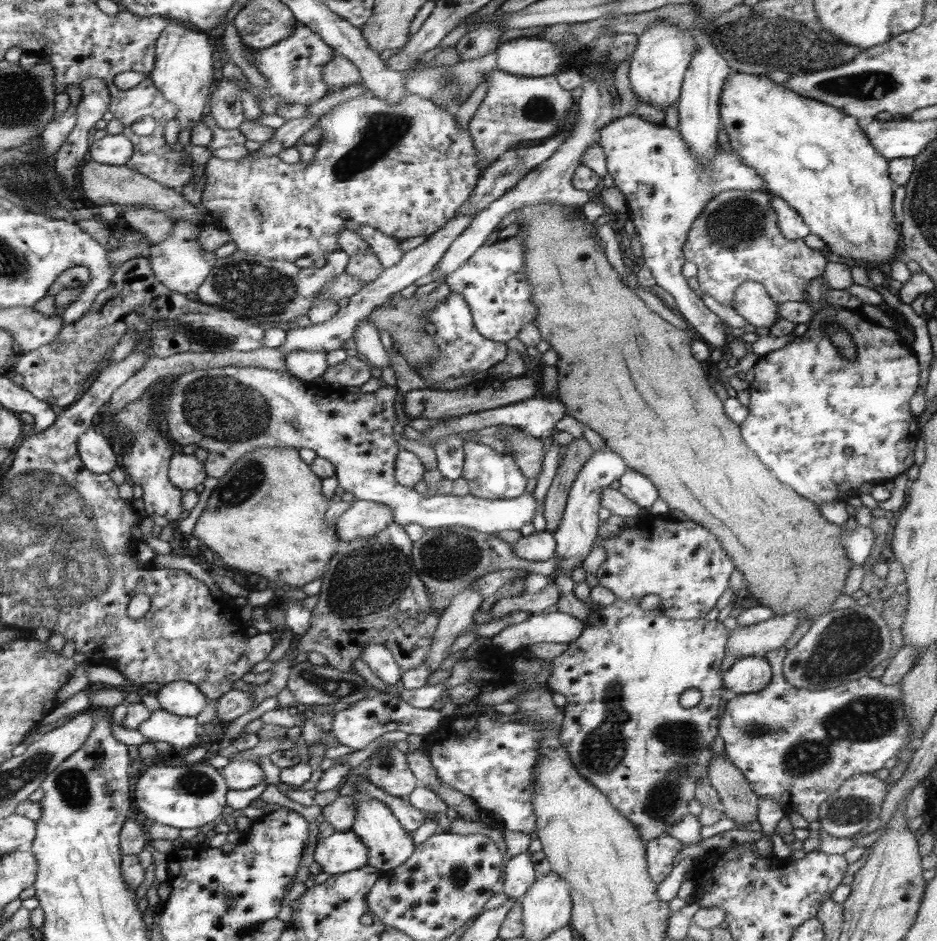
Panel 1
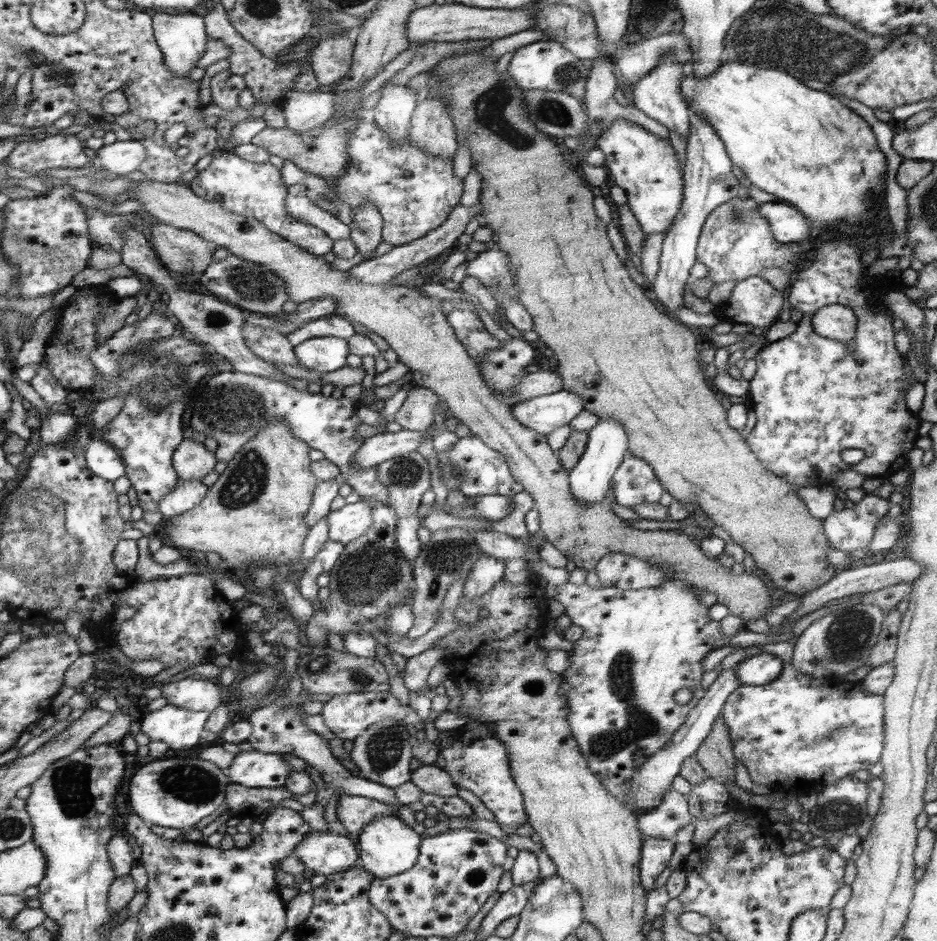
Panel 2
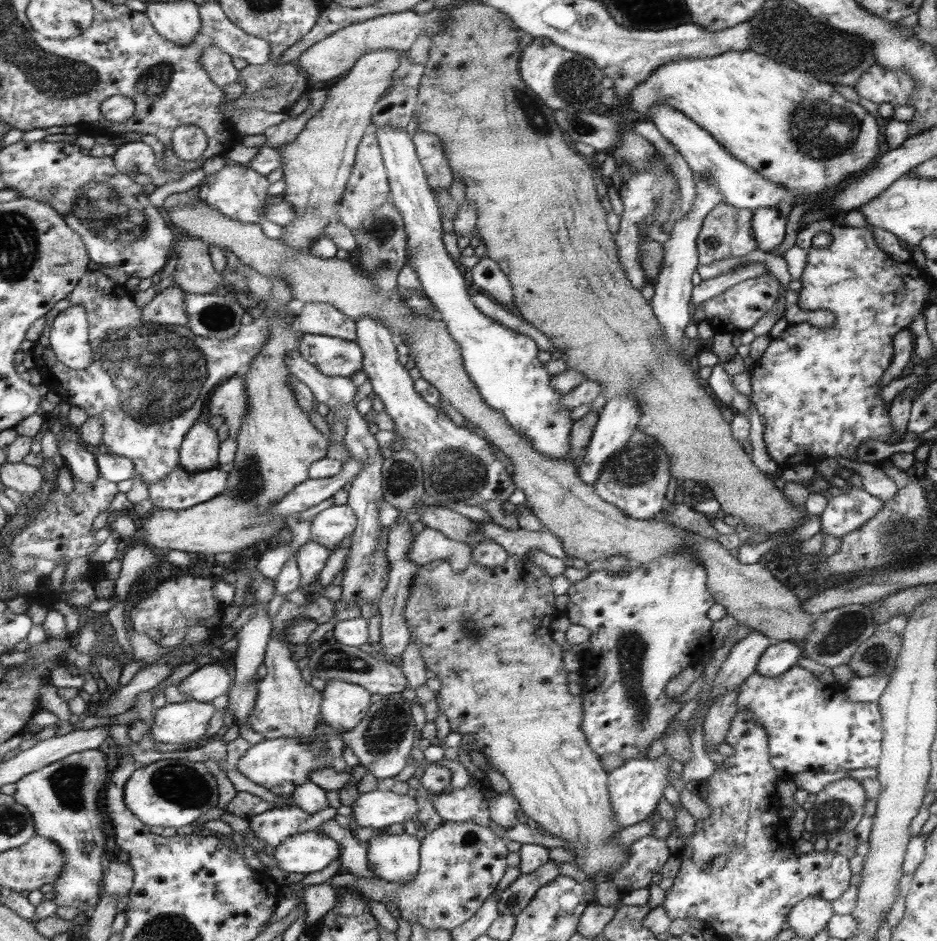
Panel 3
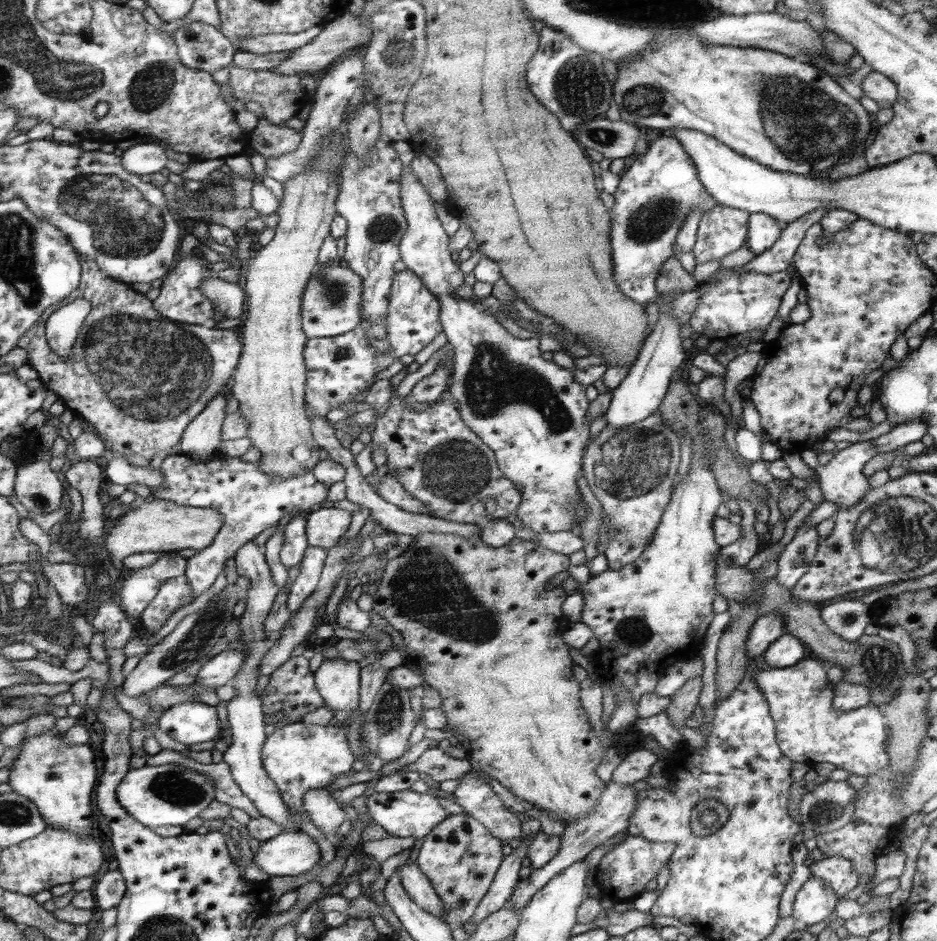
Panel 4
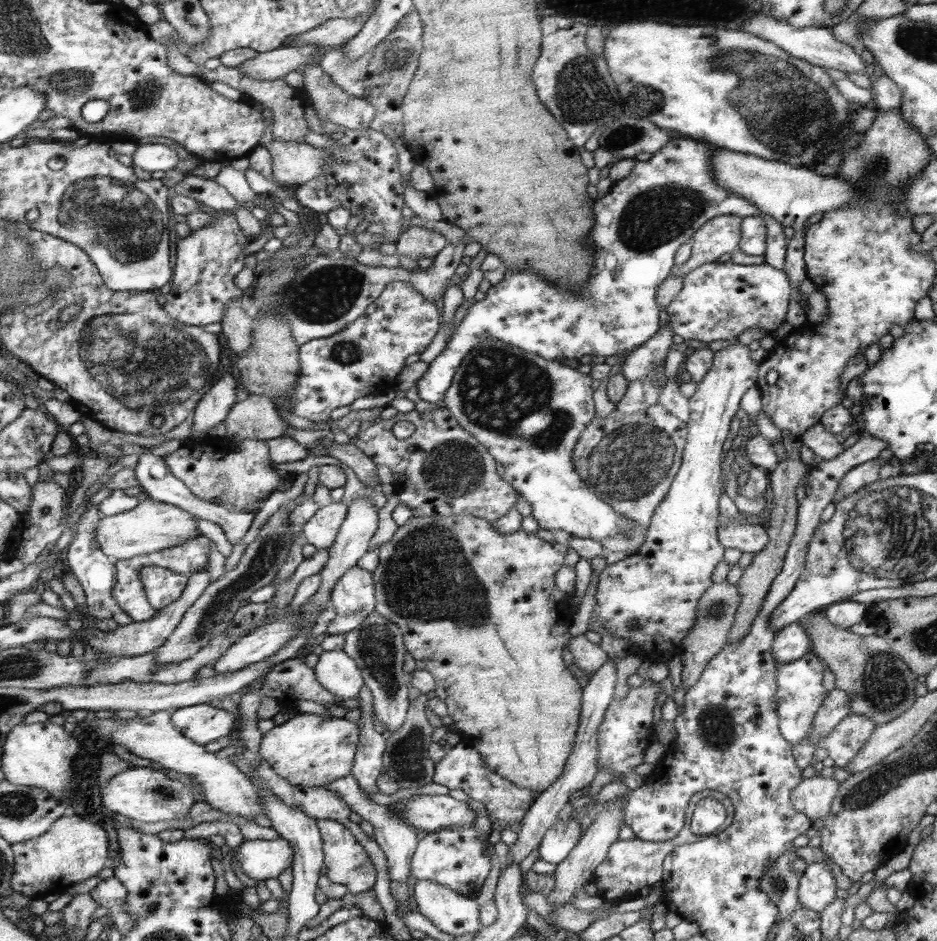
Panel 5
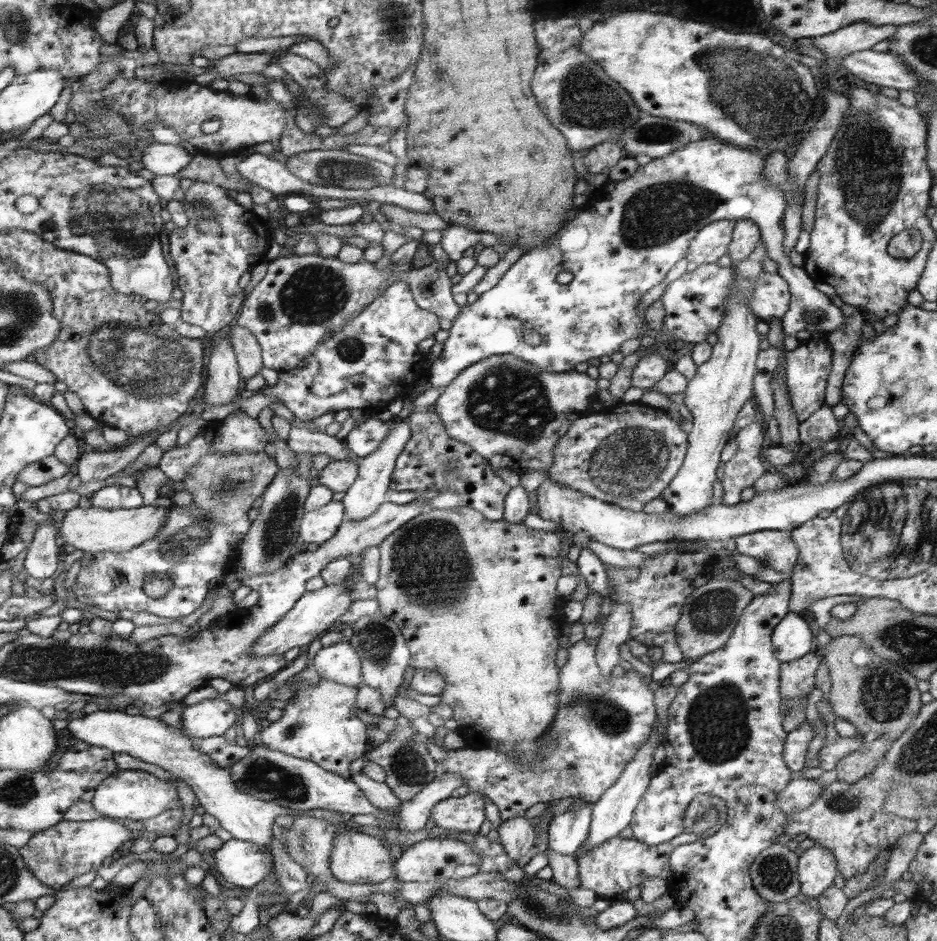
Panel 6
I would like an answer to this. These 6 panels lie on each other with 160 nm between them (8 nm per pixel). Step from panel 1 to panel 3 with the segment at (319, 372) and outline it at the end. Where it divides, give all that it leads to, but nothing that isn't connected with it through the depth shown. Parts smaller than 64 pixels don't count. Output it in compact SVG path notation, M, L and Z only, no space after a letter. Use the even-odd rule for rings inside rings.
M306 333L300 338L297 349L310 364L328 376L351 378L364 366L364 352L356 341Z

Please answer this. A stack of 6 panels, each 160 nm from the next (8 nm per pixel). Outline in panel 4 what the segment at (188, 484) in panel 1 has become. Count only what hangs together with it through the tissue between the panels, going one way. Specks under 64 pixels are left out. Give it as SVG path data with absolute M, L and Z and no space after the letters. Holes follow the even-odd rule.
M219 394L209 402L204 412L194 418L180 441L182 455L190 456L194 460L204 460L218 450L218 444L222 442L220 426L226 418L224 408L226 400Z

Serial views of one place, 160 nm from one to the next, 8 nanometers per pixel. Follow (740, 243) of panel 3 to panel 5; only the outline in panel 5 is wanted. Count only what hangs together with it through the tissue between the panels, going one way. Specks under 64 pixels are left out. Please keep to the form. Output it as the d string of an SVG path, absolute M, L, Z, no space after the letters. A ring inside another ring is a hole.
M722 216L712 218L694 234L691 242L691 255L684 264L672 267L673 276L684 276L699 266L716 262L722 254L736 252L740 248L740 216Z

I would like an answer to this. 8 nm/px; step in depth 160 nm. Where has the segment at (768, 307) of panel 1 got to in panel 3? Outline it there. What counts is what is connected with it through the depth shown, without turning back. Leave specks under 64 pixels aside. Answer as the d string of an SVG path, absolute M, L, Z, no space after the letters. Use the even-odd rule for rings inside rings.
M760 276L736 284L716 298L702 303L705 319L718 333L731 333L751 329L768 310L775 306L780 294L780 282L774 276Z

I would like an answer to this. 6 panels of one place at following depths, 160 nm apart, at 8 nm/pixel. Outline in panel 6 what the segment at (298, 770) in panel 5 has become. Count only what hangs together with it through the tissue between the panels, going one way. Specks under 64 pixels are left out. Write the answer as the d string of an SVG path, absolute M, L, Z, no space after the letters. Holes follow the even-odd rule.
M321 678L314 685L294 683L293 690L295 695L282 709L282 717L260 729L258 742L270 750L313 761L327 772L350 778L350 765L367 753L370 744L366 737L367 723L352 710L358 707L359 688L346 687L328 678Z

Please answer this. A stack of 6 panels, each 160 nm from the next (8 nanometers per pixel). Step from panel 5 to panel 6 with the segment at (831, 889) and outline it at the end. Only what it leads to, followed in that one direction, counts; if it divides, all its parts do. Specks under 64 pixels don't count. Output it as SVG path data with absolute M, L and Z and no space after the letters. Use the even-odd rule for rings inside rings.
M817 842L799 854L797 867L801 892L811 898L817 898L834 883L837 872L836 859L831 850Z

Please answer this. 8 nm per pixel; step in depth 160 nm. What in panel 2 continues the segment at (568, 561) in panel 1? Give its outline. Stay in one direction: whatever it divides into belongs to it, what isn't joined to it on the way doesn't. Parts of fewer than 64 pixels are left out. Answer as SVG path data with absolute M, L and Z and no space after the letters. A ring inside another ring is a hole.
M616 419L598 420L596 426L587 432L588 442L576 466L569 471L569 482L572 493L579 502L593 504L606 498L610 492L613 477L616 476L622 461L629 452L629 437L626 428Z

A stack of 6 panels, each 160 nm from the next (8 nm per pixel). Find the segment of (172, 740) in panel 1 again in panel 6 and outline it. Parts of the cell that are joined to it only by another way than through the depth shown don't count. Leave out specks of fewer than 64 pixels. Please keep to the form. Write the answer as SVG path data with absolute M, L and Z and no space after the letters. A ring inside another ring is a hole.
M223 696L204 700L183 708L181 724L185 732L194 738L210 738L223 735L236 722L238 714Z

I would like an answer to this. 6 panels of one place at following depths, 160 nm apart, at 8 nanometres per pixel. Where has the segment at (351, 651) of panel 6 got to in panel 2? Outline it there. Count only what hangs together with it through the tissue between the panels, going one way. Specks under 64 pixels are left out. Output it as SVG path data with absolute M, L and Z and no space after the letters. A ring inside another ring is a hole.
M389 691L386 692L370 692L370 693L351 693L340 694L332 697L329 702L324 703L324 708L320 714L328 728L338 738L342 740L354 740L361 736L370 726L384 720L385 718L393 717L394 720L401 722L408 730L417 728L424 729L423 718L412 708L400 704Z

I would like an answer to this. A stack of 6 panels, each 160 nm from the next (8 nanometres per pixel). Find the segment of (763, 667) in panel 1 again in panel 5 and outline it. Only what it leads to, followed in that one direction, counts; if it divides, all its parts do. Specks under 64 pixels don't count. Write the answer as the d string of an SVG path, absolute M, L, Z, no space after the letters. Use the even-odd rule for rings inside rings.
M800 622L790 623L776 633L772 644L772 655L780 663L790 663L811 653L810 637Z

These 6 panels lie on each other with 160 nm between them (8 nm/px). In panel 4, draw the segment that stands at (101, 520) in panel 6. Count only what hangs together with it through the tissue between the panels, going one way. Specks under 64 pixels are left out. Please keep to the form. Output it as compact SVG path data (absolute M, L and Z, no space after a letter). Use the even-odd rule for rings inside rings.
M150 498L138 509L126 514L107 527L105 544L115 568L124 569L122 560L138 552L172 553L184 548L201 551L208 549L216 540L225 520L221 512L194 506L178 506L169 500Z

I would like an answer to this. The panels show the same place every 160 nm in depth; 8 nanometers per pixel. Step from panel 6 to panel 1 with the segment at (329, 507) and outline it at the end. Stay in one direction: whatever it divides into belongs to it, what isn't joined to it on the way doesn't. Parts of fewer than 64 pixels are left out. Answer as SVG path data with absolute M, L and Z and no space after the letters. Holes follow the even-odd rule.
M353 501L351 507L340 516L334 526L340 540L350 542L356 538L365 541L384 530L395 521L393 510L382 503Z

